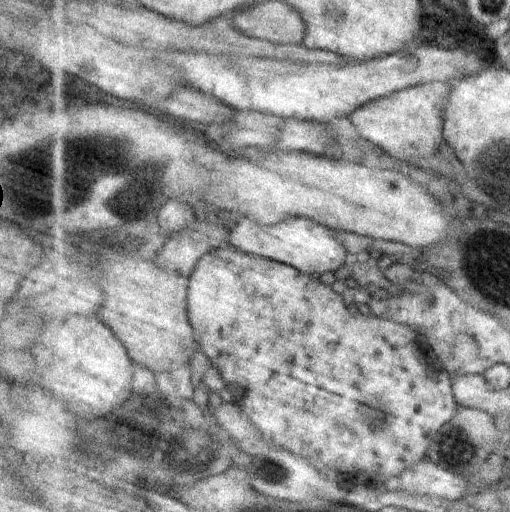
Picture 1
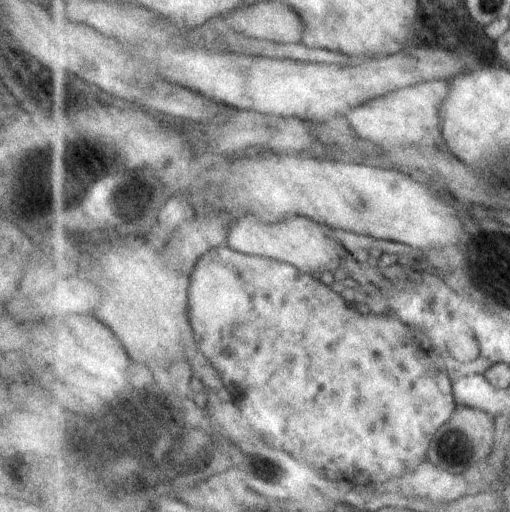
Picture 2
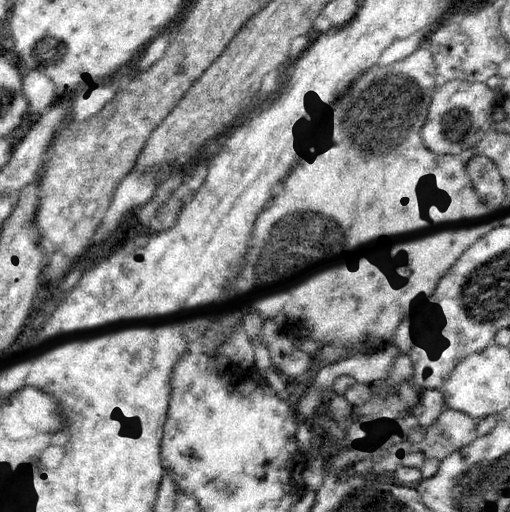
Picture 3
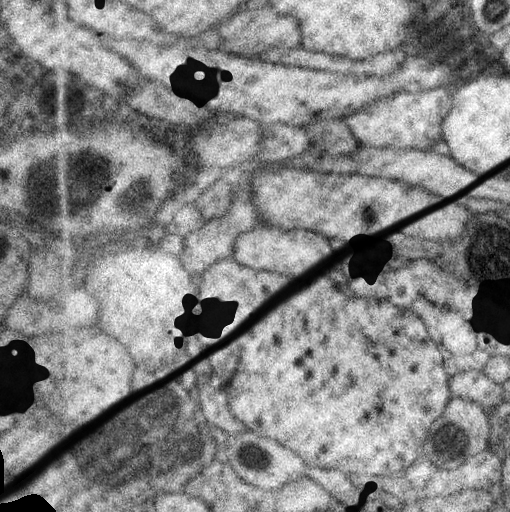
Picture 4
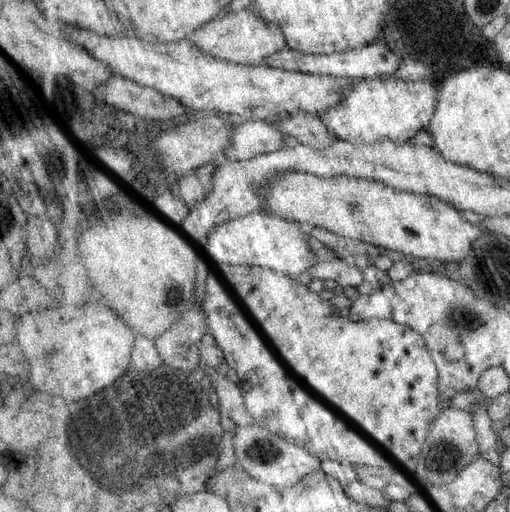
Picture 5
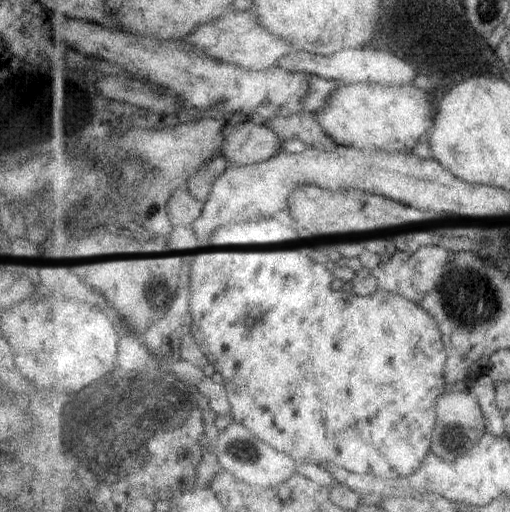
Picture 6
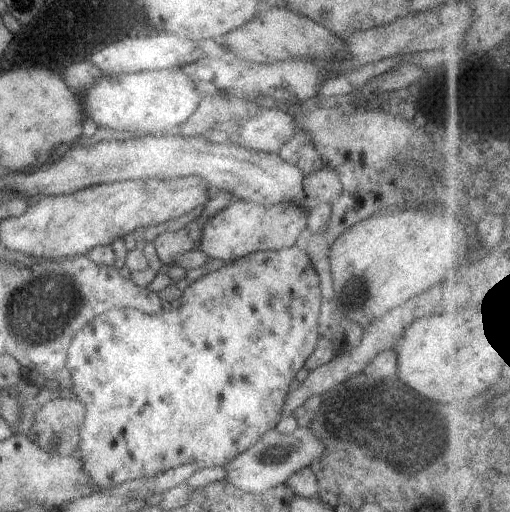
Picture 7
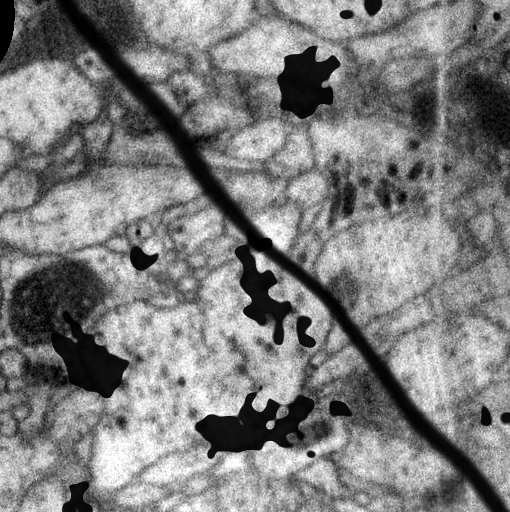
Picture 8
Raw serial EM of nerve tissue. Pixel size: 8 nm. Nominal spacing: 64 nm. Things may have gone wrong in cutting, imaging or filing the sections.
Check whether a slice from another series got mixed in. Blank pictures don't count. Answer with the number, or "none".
3

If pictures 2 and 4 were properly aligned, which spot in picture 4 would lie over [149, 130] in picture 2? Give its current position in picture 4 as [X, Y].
[155, 140]

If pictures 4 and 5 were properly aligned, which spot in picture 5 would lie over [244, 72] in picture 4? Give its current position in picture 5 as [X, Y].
[231, 74]

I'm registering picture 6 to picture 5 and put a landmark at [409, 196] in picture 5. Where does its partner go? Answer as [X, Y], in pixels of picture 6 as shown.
[416, 209]

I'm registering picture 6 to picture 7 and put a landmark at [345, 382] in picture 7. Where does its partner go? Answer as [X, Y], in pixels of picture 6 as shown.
[164, 374]

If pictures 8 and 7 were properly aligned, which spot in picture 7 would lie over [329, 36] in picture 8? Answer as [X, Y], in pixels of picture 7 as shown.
[337, 30]

